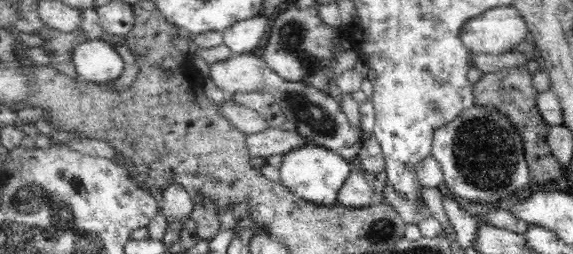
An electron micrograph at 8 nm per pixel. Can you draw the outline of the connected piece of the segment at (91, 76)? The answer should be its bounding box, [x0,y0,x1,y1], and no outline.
[72,38,125,84]

